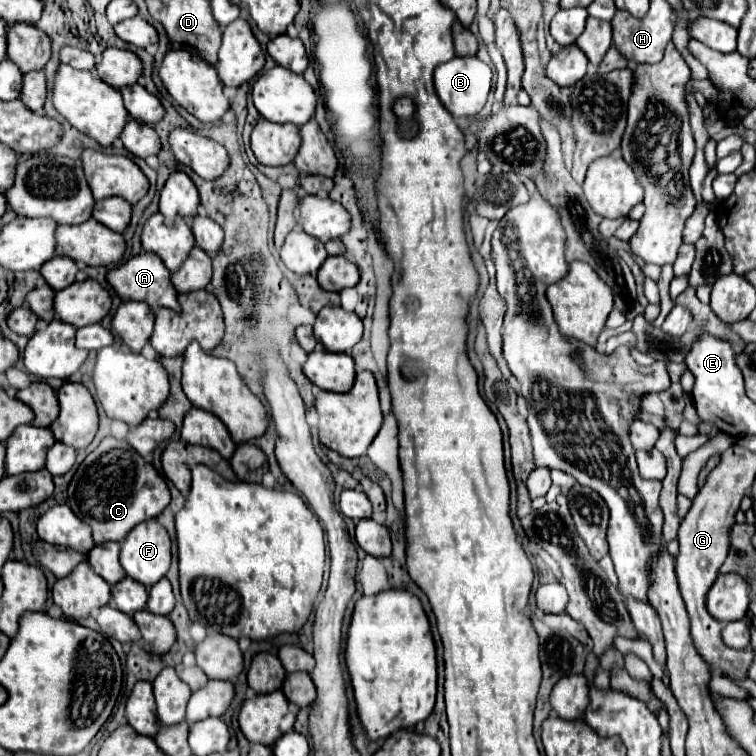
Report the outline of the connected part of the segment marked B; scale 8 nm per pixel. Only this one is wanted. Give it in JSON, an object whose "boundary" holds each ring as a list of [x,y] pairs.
{"boundary":[[[454,57],[440,63],[434,71],[434,87],[442,105],[452,113],[452,117],[476,117],[486,105],[492,83],[492,69],[478,57]]]}

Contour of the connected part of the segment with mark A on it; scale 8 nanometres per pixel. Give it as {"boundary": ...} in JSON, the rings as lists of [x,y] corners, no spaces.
{"boundary":[[[142,253],[128,261],[122,261],[118,267],[108,271],[106,279],[112,285],[112,289],[120,295],[122,301],[142,301],[142,303],[148,303],[152,309],[168,307],[168,309],[180,311],[180,305],[176,299],[178,291],[174,289],[174,285],[170,281],[170,271],[166,269],[164,261],[154,253]]]}

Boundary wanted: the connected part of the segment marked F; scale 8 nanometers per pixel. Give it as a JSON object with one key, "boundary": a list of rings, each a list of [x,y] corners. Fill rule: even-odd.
{"boundary":[[[156,519],[136,525],[122,541],[120,551],[122,567],[132,579],[146,587],[152,587],[168,573],[170,561],[172,561],[170,535]]]}

